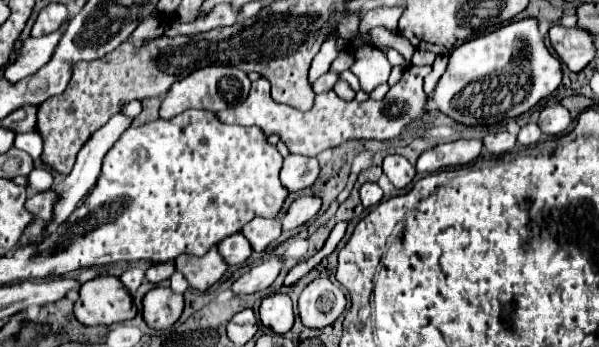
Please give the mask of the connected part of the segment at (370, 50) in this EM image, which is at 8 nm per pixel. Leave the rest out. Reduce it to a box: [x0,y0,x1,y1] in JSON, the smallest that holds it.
[346,45,392,93]

